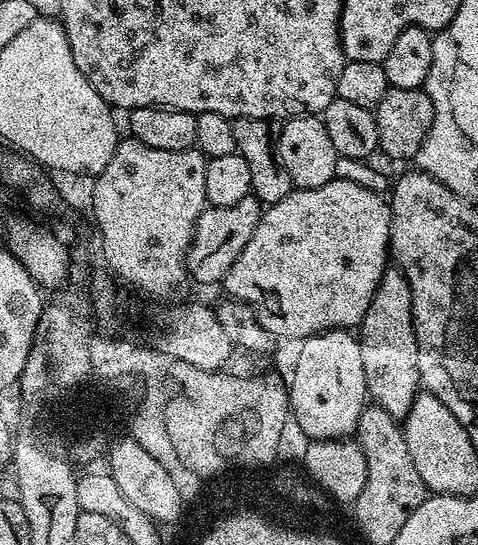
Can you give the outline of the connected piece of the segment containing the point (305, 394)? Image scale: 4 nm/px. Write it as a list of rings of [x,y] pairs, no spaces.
[[[326,330],[304,339],[301,355],[297,358],[297,367],[291,370],[291,383],[287,388],[287,402],[291,407],[291,418],[297,423],[309,440],[345,440],[356,431],[359,416],[367,405],[365,373],[361,344],[352,338],[349,330]]]

